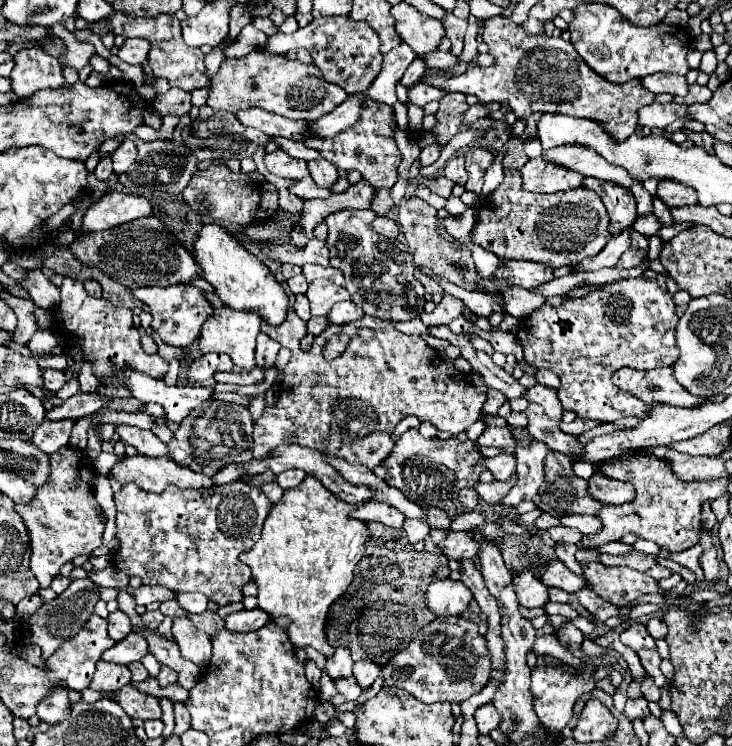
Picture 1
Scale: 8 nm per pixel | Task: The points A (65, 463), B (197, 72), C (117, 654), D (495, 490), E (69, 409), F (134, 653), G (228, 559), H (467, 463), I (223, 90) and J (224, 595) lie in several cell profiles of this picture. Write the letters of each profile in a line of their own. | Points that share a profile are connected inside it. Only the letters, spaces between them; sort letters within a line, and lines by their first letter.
A
B
C F
D
E
G J
H
I

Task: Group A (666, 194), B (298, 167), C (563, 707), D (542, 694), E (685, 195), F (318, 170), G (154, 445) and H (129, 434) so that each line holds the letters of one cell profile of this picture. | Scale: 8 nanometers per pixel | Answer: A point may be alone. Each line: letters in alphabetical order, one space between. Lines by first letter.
A E
B
C D
F
G H

